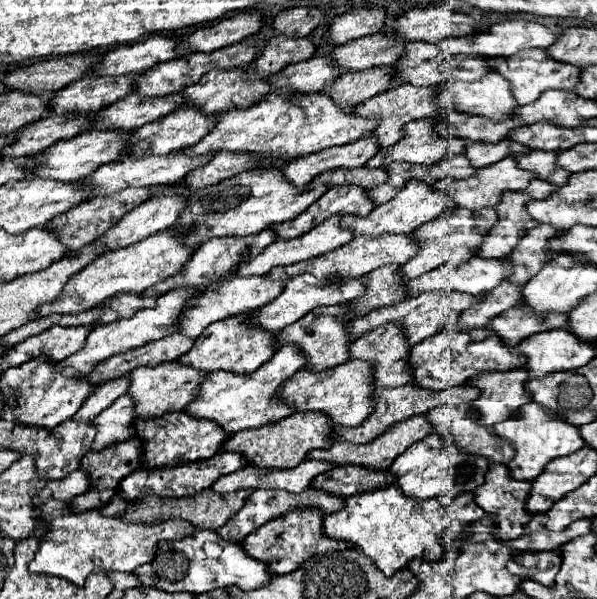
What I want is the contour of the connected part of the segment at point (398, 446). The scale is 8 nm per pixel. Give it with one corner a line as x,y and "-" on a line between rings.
416,415
416,417
410,417
408,421
396,423
396,425
390,427
384,435
380,435
378,439
374,439
374,441
368,443
368,445
334,443
334,445
330,445
328,449
310,451
308,457
310,457
310,459
318,459
318,461
334,463
336,467
338,467
338,465
360,465
360,467
368,467
368,469
374,469
374,471
382,471
382,469
388,469
388,467
392,465
392,461
394,461
400,453
404,453
412,443
424,439
426,435
430,435
430,427
426,427
426,415

